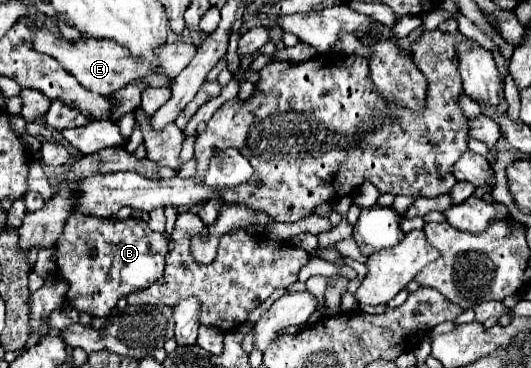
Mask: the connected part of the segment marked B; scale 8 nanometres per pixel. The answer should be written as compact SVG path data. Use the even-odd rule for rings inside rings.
M72 214L56 242L56 248L58 270L70 284L66 296L68 304L78 312L108 316L118 298L144 290L162 278L166 254L170 250L170 236L166 232L154 232L148 222L136 218L112 220Z

